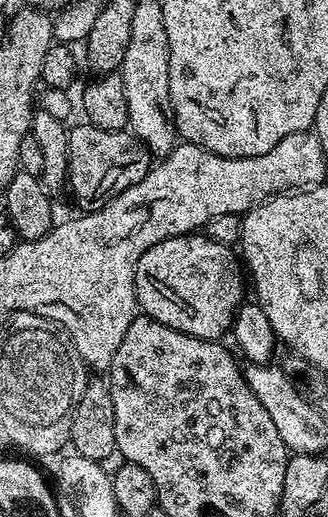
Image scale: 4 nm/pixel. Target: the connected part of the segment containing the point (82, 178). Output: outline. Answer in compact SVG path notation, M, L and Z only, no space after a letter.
M81 121L77 128L74 129L73 127L69 131L69 149L70 161L67 191L73 194L74 201L81 206L80 210L85 213L98 211L100 207L107 206L115 197L119 197L119 193L123 193L123 189L131 189L131 185L143 181L143 177L151 166L149 150L128 129L124 131L108 131L107 129L99 129L87 121Z

